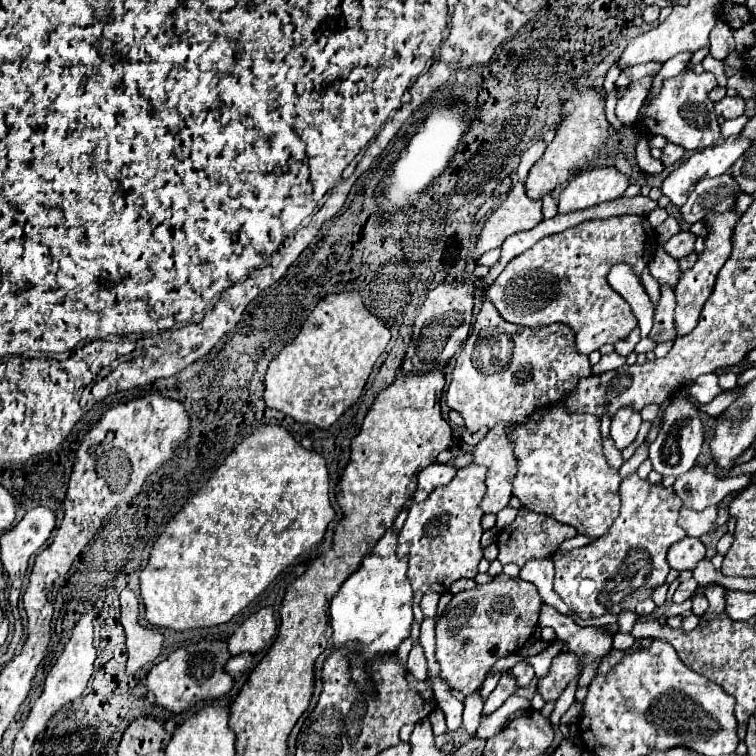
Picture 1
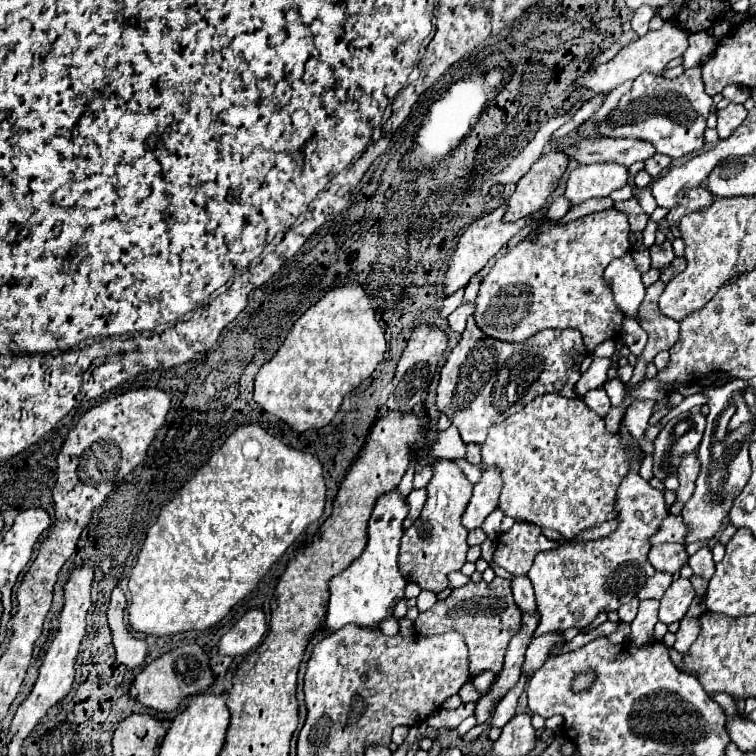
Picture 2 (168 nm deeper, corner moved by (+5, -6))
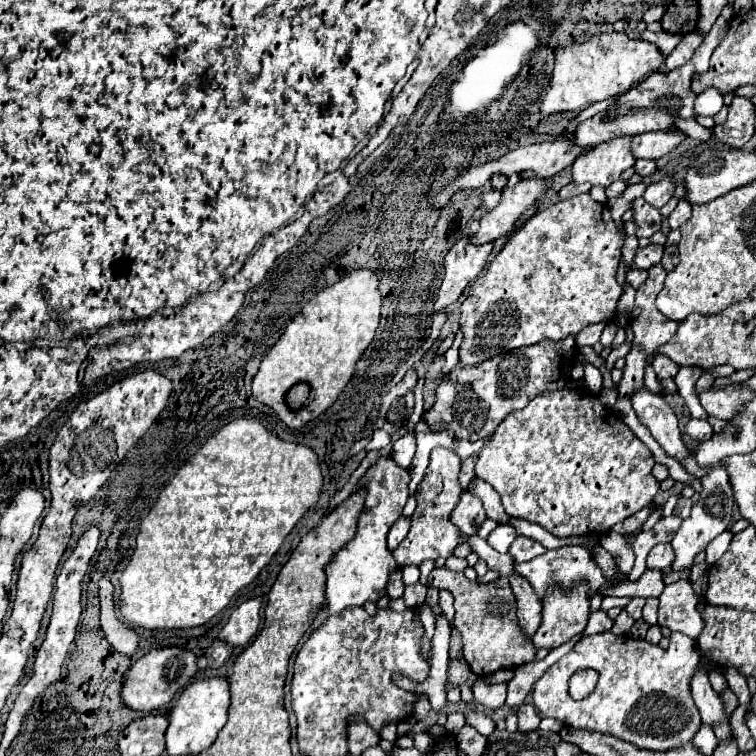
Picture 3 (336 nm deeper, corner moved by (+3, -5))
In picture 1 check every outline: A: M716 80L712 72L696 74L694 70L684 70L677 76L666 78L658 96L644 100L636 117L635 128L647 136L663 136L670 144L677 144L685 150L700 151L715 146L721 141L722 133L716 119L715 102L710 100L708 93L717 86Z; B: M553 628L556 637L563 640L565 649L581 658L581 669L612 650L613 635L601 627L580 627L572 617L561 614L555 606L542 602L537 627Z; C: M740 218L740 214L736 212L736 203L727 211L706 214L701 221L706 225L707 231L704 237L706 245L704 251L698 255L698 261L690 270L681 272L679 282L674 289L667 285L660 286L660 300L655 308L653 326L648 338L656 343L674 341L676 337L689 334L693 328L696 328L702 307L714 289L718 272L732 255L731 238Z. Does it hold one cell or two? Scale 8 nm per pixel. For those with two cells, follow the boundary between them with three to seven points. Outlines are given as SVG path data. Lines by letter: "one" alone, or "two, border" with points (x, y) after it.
A: one
B: one
C: two, border (673, 289), (675, 301), (673, 318), (677, 336)

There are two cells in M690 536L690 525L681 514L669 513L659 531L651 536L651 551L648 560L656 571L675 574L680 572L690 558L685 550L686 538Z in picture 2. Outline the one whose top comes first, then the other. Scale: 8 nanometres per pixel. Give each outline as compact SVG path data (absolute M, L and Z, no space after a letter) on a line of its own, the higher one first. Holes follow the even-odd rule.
M669 513L666 520L663 520L659 531L651 536L652 545L659 543L685 544L686 538L690 536L690 525L683 521L681 514Z
M659 543L652 545L648 555L648 560L656 571L675 574L680 572L689 559L684 544Z

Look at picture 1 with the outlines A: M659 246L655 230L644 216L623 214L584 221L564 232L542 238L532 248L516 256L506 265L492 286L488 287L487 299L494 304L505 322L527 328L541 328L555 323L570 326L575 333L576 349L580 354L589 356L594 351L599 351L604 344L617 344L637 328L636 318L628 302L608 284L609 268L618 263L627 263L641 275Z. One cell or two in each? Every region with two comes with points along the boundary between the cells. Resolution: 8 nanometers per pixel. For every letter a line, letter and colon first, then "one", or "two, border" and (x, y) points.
A: one

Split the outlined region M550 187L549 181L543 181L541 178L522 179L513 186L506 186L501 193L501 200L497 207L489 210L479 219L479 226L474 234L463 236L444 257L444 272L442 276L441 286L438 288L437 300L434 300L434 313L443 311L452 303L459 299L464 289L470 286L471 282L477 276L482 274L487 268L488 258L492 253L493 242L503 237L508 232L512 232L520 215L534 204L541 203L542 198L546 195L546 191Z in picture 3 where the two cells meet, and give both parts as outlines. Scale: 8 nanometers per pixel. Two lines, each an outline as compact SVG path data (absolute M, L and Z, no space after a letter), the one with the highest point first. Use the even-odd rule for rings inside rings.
M541 178L522 179L513 186L506 186L501 193L497 207L489 210L479 219L479 226L470 234L469 243L474 246L492 243L512 232L520 215L534 204L541 203L550 187L549 181Z
M463 236L459 239L444 257L444 272L441 286L438 288L437 300L434 300L433 304L434 313L445 310L446 307L457 301L464 289L468 288L471 282L487 268L487 261L494 245L484 243L484 245L474 246L469 243L469 238L470 236Z

